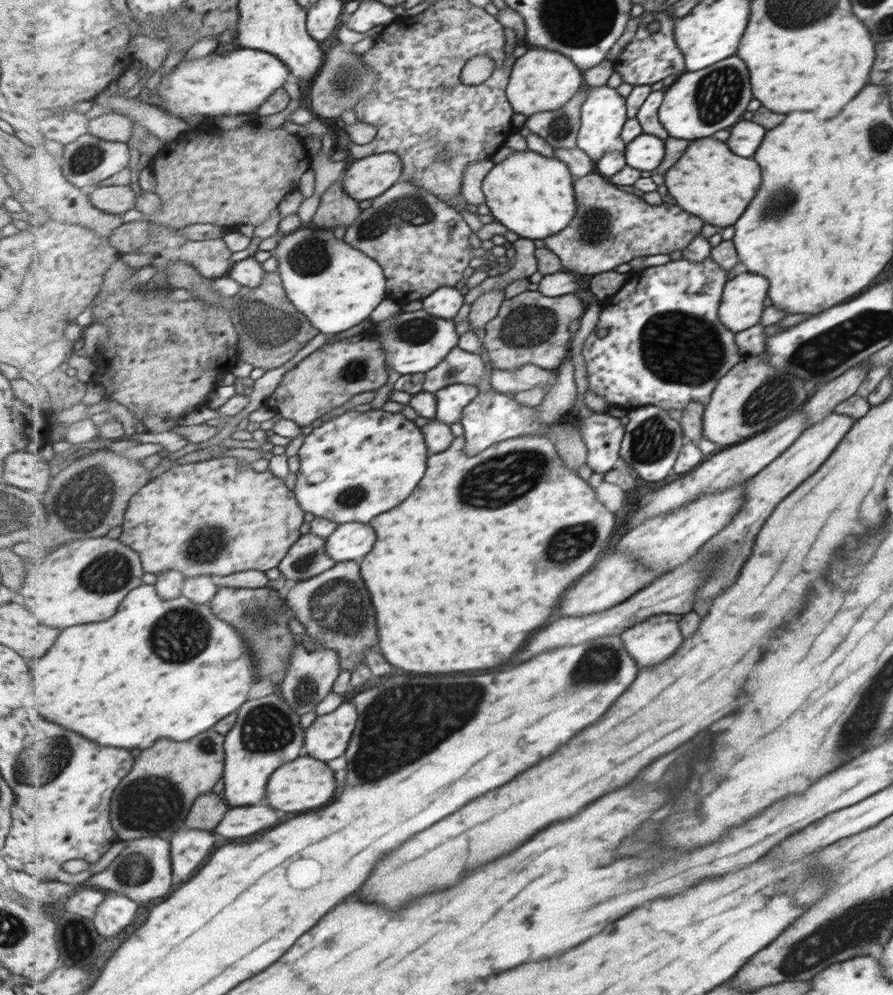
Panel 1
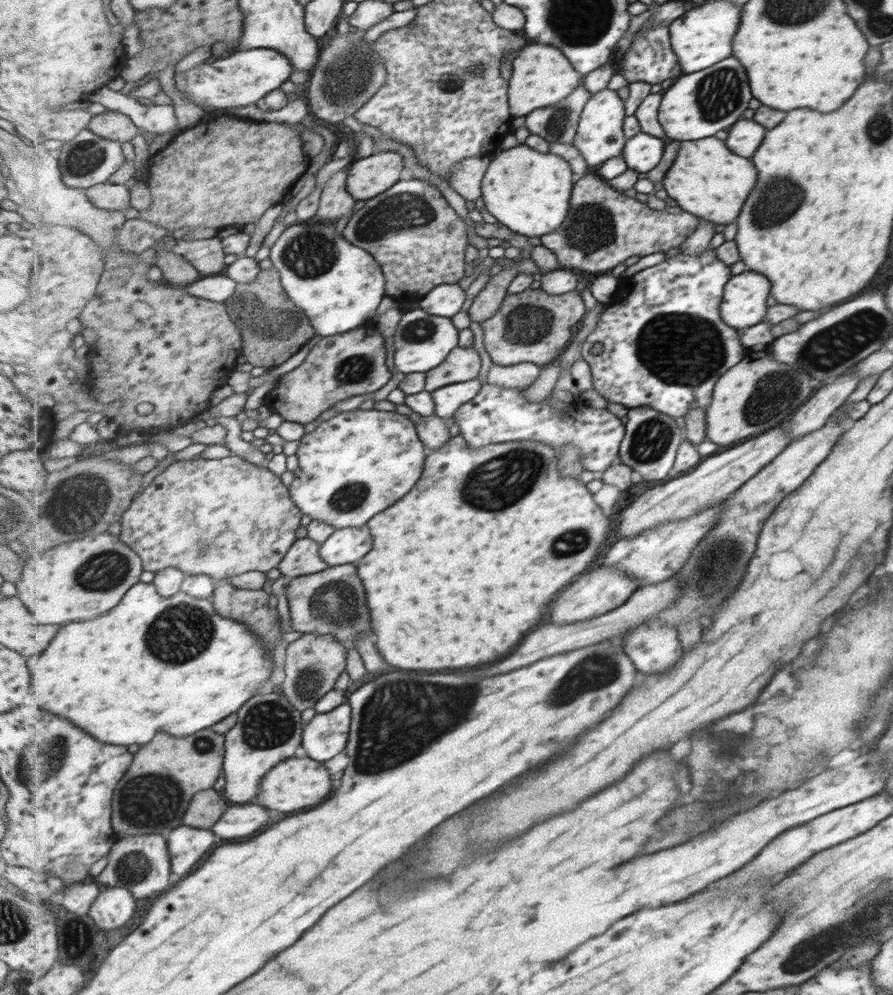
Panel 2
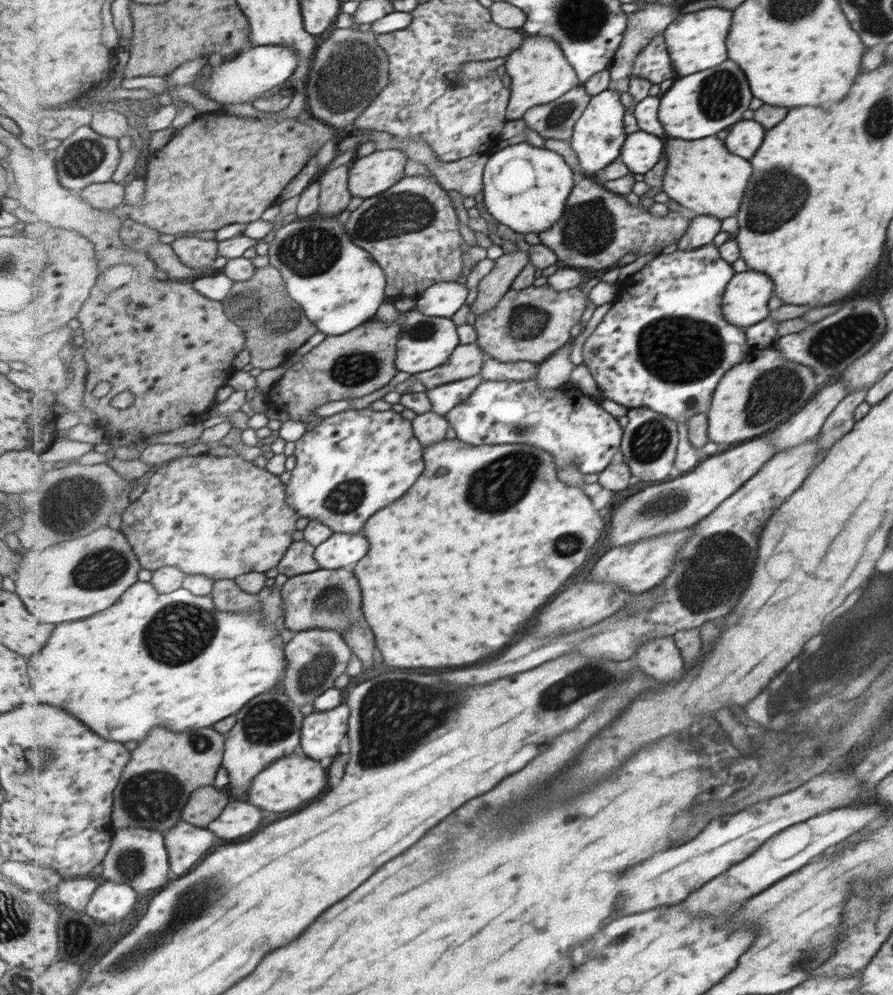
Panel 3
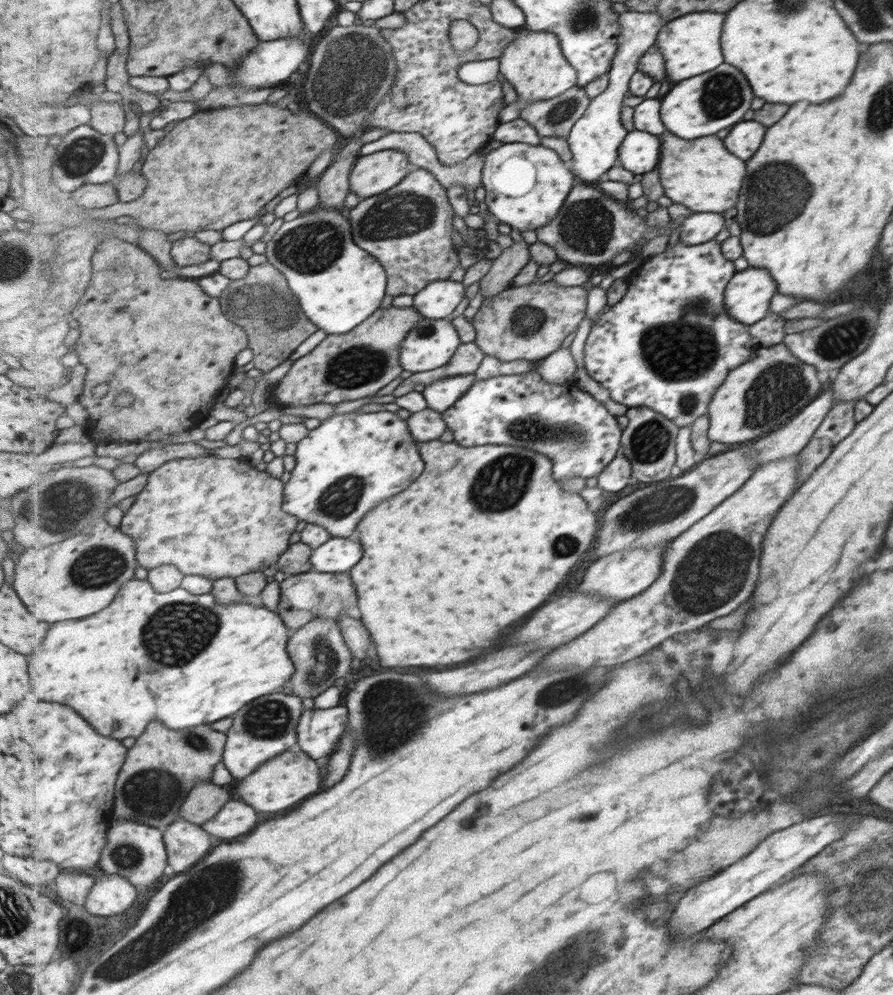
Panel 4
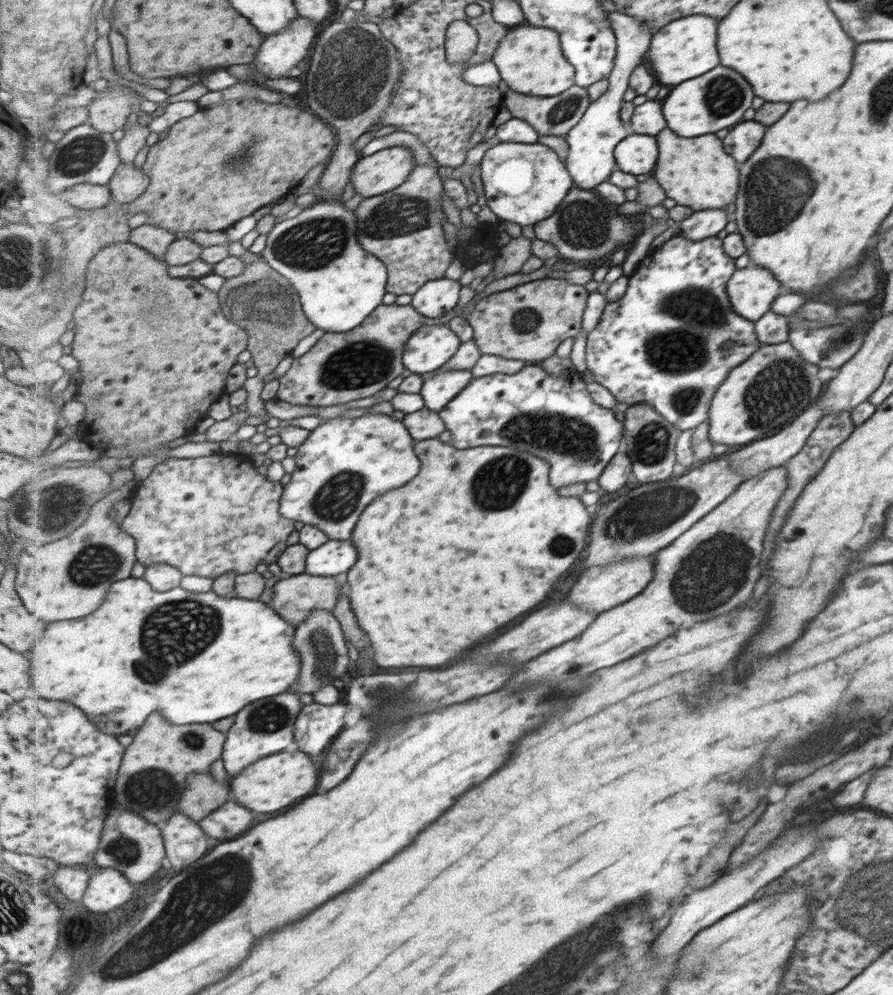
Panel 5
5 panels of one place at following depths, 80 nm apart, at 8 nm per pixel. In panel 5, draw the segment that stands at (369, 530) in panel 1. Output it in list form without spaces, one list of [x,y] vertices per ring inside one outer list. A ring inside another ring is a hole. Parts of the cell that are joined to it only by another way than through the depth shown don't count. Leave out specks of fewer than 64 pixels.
[[[333,540],[315,550],[310,550],[306,560],[306,572],[315,576],[337,576],[341,572],[349,573],[355,566],[359,554],[357,546],[351,540]]]

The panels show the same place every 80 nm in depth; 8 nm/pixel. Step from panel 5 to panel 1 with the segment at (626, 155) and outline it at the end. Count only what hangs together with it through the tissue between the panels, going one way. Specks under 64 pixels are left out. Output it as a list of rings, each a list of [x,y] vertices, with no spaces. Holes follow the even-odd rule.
[[[643,133],[626,145],[626,161],[637,170],[655,170],[665,158],[665,142],[654,134]]]

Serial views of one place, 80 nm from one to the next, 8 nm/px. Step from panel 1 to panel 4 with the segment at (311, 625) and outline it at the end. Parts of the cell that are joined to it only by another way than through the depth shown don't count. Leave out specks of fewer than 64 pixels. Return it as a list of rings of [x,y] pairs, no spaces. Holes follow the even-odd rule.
[[[311,570],[303,574],[286,576],[279,583],[279,588],[278,613],[293,632],[316,618],[335,619],[339,622],[343,613],[353,615],[351,612],[357,610],[357,592],[349,572],[327,573]]]

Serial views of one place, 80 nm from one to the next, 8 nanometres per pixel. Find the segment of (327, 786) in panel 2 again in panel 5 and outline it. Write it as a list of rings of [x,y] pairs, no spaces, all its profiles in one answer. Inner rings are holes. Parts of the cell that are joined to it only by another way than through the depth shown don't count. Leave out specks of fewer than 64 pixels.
[[[300,750],[275,754],[271,758],[263,758],[261,762],[255,762],[255,766],[249,766],[249,770],[239,774],[231,782],[237,800],[243,806],[247,806],[255,812],[261,812],[261,814],[277,812],[277,810],[283,810],[283,808],[295,804],[297,800],[311,794],[317,788],[317,784],[319,784],[317,766],[311,760],[311,756],[307,756],[305,752]]]

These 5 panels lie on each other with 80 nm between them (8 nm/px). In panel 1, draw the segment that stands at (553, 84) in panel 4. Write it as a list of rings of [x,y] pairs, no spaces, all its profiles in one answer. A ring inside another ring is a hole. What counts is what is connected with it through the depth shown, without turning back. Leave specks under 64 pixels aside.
[[[541,47],[529,49],[516,59],[511,73],[507,96],[513,106],[513,112],[527,117],[540,112],[562,109],[586,86],[585,74],[567,55]]]

